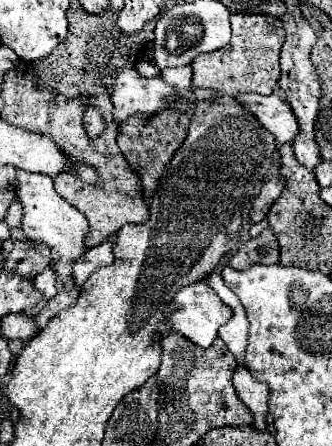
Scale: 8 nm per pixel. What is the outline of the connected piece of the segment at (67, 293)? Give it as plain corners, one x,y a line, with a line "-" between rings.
20,171
16,173
16,195
24,207
24,219
22,219
22,231
26,233
28,239
32,241
44,241
50,251
52,251
52,265
58,273
58,293
46,303
44,309
40,309
40,313
36,315
38,327
44,327
50,317
54,317
62,307
74,305
78,295
80,295
80,287
76,287
74,279
72,279
72,265
78,261
78,257
82,257
86,253
86,235
88,235
88,221
86,217
76,211
74,207
70,207
70,203
66,203
54,189
54,183
50,177
42,177
40,173
26,173

